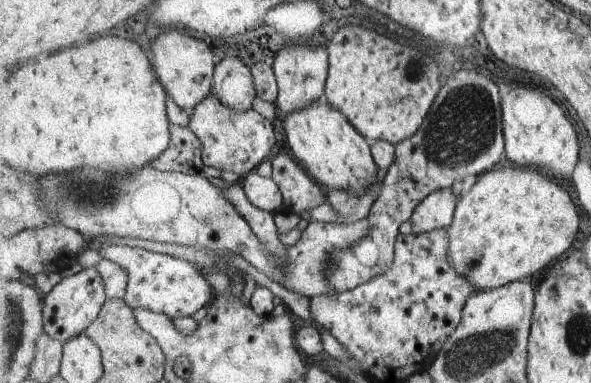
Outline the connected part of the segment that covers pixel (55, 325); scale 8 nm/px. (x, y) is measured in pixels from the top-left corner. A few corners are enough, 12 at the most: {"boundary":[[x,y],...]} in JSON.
{"boundary":[[97,266],[43,297],[44,330],[63,344],[107,302]]}

